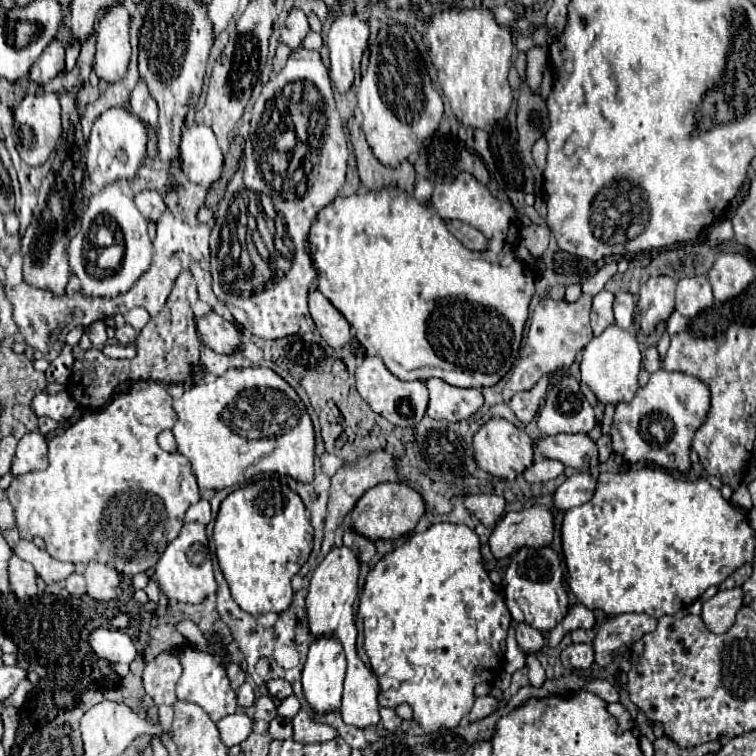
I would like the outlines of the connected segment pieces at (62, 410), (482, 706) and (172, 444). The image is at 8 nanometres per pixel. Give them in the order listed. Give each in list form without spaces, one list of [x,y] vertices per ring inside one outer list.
[[[40,391],[32,399],[32,407],[38,417],[46,415],[58,423],[64,423],[66,419],[72,417],[72,413],[76,409],[76,401],[70,397],[68,391],[60,391],[56,395],[46,395],[44,391]]]
[[[478,697],[472,711],[470,711],[470,719],[476,721],[476,719],[484,719],[488,717],[492,711],[498,709],[498,701],[494,697]]]
[[[165,430],[158,436],[158,443],[162,449],[169,453],[177,451],[177,444],[175,437],[171,430]]]

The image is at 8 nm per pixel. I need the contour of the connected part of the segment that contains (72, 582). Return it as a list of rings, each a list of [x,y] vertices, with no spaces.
[[[72,573],[72,575],[66,579],[66,591],[68,591],[70,595],[76,595],[76,597],[84,595],[84,593],[86,593],[84,577],[82,577],[82,575],[78,575],[78,573]]]

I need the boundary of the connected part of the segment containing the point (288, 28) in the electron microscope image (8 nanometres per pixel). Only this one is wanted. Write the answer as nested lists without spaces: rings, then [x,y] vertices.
[[[292,9],[288,19],[284,21],[282,25],[282,35],[280,35],[280,41],[286,43],[290,49],[296,49],[300,47],[302,39],[310,33],[310,25],[308,25],[308,19],[304,15],[302,9]]]

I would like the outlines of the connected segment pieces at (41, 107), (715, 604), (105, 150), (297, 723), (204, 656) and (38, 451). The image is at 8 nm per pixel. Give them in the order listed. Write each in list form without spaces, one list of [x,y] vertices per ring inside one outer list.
[[[40,93],[40,95],[26,95],[26,99],[20,103],[20,107],[14,111],[18,133],[20,133],[20,157],[28,165],[42,165],[48,155],[54,151],[60,135],[62,135],[62,123],[60,123],[60,97],[56,93]]]
[[[740,587],[718,591],[712,599],[702,603],[702,621],[712,633],[726,633],[732,627],[740,607],[742,607]]]
[[[110,107],[94,121],[86,147],[88,177],[96,187],[104,187],[114,181],[132,181],[146,159],[146,125],[126,107]]]
[[[300,709],[296,717],[292,717],[292,727],[294,727],[292,739],[298,743],[322,743],[338,737],[336,729],[310,719],[310,715],[304,709]]]
[[[212,633],[208,641],[210,641],[210,645],[214,649],[214,655],[210,655],[206,651],[200,651],[190,643],[186,643],[186,645],[172,651],[178,657],[180,665],[182,665],[182,677],[180,677],[178,685],[176,685],[176,695],[182,701],[192,701],[192,703],[200,705],[210,715],[212,721],[220,721],[222,717],[226,717],[230,713],[236,713],[238,703],[236,703],[236,693],[230,687],[226,667],[224,667],[226,661],[228,661],[224,641],[220,639],[218,633]]]
[[[34,429],[18,441],[16,457],[12,463],[12,475],[18,477],[18,475],[24,475],[34,469],[46,469],[46,463],[48,463],[46,437],[38,429]]]

